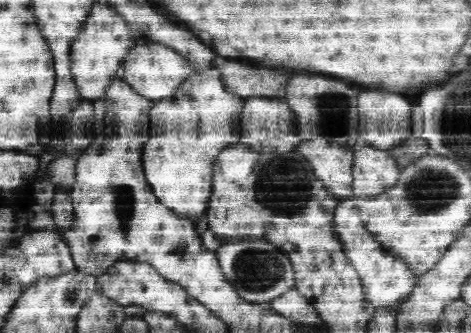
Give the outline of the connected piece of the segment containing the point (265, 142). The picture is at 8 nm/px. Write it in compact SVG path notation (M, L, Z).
M267 96L247 97L243 99L243 105L241 107L240 113L241 115L239 115L239 119L241 119L241 129L243 129L243 135L241 135L241 143L255 143L255 145L248 145L248 149L251 149L251 150L257 149L257 152L259 154L270 156L270 155L267 155L267 153L271 153L271 156L272 156L273 154L276 155L277 153L278 154L285 153L285 151L291 151L295 149L296 144L301 140L295 132L296 118L294 115L294 111L290 108L290 105L288 104L288 101L285 98L275 97L275 99L271 99L271 97L267 97Z

